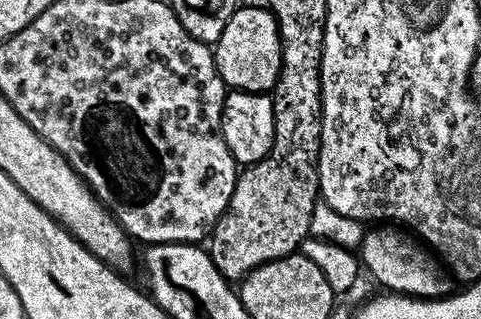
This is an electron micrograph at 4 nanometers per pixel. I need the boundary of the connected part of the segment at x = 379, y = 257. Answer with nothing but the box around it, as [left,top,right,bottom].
[358,227,454,299]

